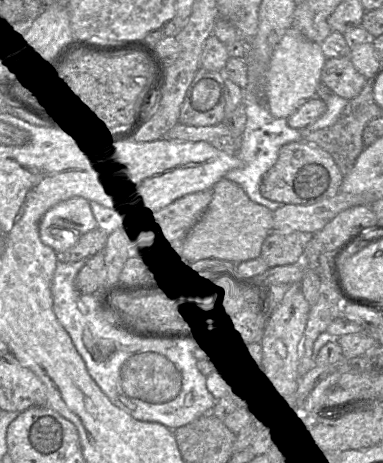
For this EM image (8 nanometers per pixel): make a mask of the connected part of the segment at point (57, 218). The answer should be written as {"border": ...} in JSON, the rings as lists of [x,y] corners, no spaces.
{"border":[[[81,197],[62,201],[50,208],[39,222],[39,237],[43,244],[62,254],[74,246],[79,238],[98,227],[89,202]]]}

